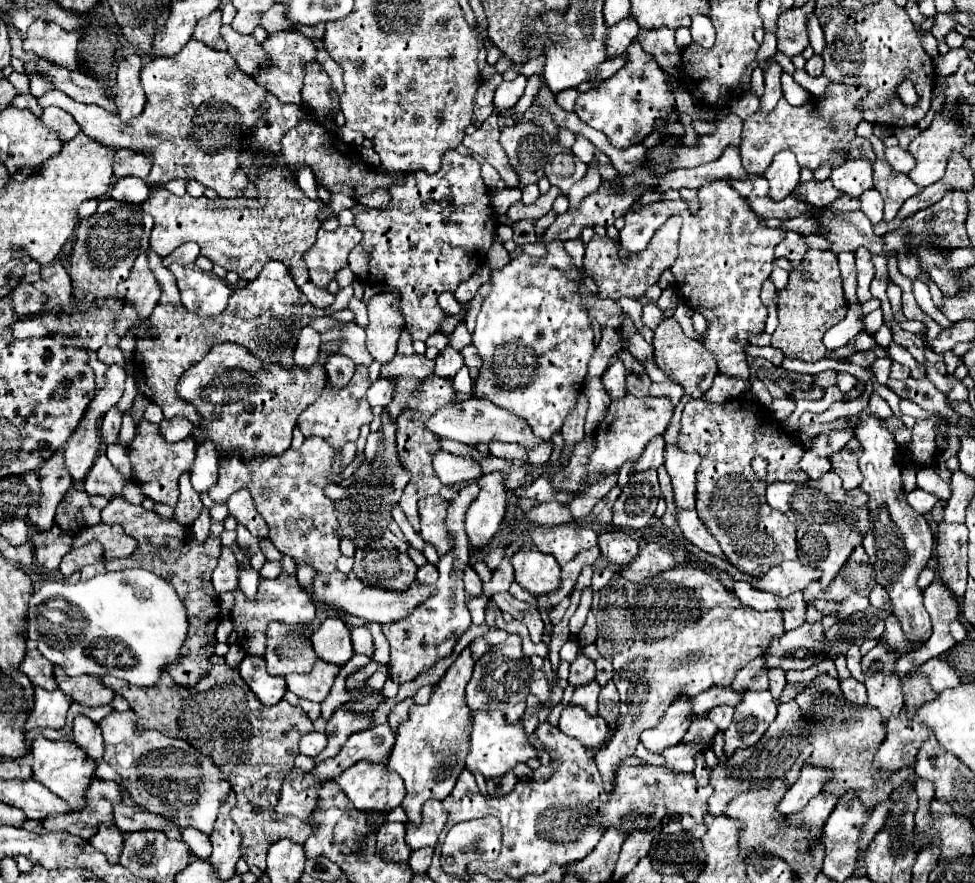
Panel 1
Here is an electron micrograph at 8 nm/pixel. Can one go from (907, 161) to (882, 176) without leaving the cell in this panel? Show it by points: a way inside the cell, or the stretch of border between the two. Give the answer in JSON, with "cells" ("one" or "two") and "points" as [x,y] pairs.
{"cells":"two","points":[[886,147],[886,150],[883,154],[883,160],[885,160],[885,162],[887,162],[887,164],[889,164],[889,166],[894,171],[906,173]]}

